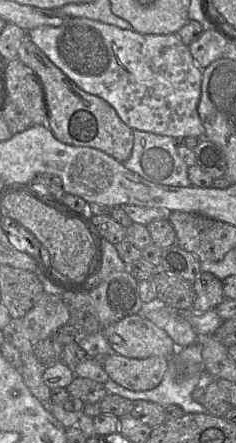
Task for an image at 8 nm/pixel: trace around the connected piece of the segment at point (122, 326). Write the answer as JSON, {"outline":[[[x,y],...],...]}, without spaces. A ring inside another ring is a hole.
{"outline":[[[140,315],[127,316],[101,332],[114,353],[128,358],[168,358],[178,349],[164,330]]]}

